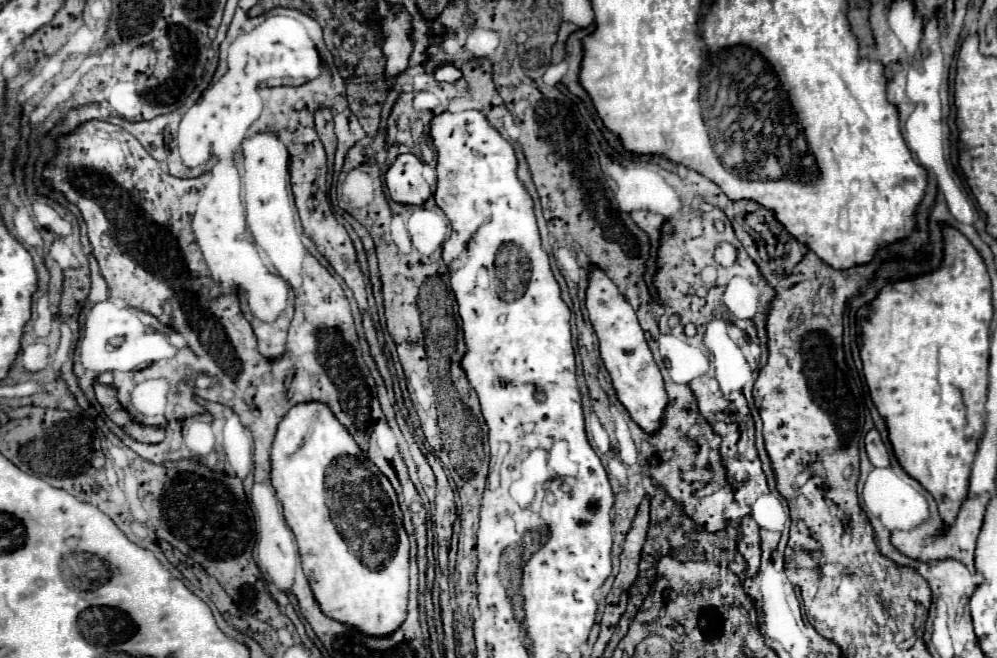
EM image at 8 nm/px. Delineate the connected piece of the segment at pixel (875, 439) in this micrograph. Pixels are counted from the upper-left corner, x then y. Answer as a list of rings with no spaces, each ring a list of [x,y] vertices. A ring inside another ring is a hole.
[[[877,429],[867,431],[867,435],[865,435],[865,451],[867,451],[869,461],[871,461],[875,467],[887,467],[887,465],[889,465],[887,447],[883,445],[883,441],[881,441]]]

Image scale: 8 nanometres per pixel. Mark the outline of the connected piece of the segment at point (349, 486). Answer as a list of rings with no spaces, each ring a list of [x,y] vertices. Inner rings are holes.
[[[303,403],[285,415],[273,441],[271,467],[273,487],[283,505],[285,521],[299,543],[303,571],[321,611],[365,635],[397,631],[407,615],[409,537],[389,479],[365,457],[349,431],[323,403]]]

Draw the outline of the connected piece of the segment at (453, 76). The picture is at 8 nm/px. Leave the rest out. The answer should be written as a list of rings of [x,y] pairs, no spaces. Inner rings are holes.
[[[449,63],[449,65],[439,67],[439,71],[435,73],[435,77],[437,77],[439,81],[457,81],[457,79],[461,77],[461,71],[455,69],[455,67]]]

